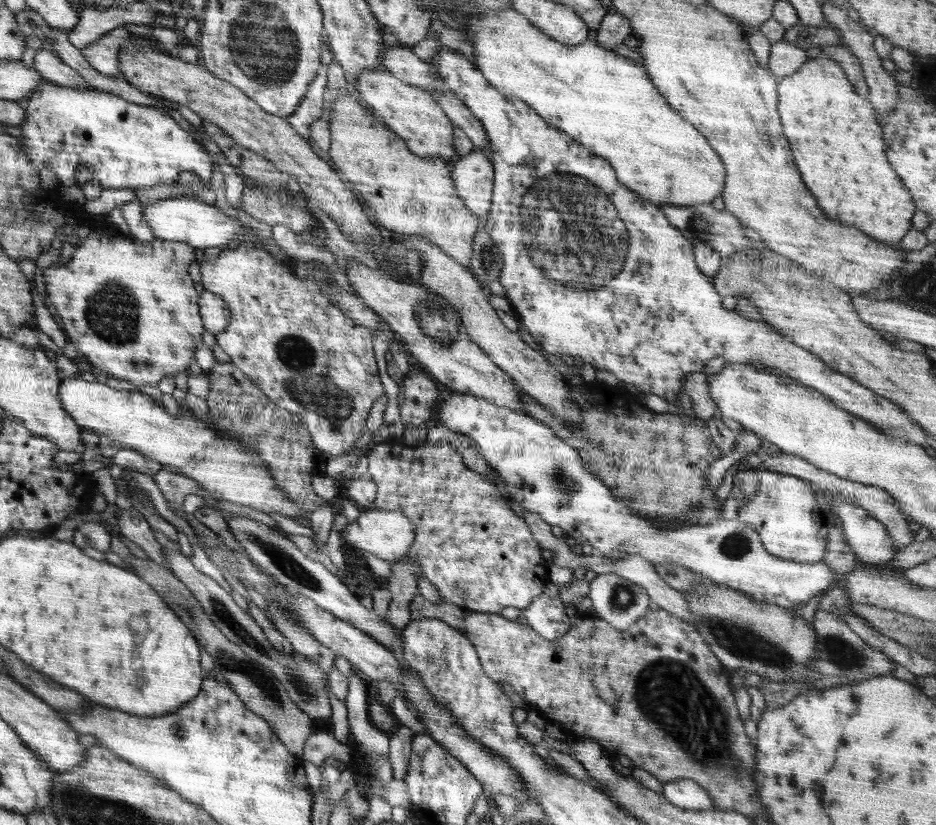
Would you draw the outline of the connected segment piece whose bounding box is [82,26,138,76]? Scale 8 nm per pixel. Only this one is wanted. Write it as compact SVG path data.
M124 26L115 28L102 35L102 38L83 48L84 58L100 74L108 76L122 76L119 69L118 52L123 46L135 44L137 37L129 33Z

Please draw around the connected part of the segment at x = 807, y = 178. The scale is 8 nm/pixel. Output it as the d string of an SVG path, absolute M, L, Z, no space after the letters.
M823 55L807 59L794 74L779 78L777 83L780 96L778 114L782 118L784 136L790 142L804 184L816 196L824 214L844 226L856 226L880 242L888 242L888 245L898 242L896 245L900 246L900 240L912 227L912 216L917 208L909 190L886 160L878 115L874 114L868 98L865 99L855 91L836 61Z

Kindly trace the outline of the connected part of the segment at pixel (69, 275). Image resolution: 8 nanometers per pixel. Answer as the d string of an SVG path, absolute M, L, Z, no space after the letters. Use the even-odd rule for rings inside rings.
M101 229L90 232L86 240L81 240L80 245L76 248L73 257L64 265L48 267L44 270L45 290L48 291L49 298L54 303L62 322L64 323L67 336L75 345L75 348L92 362L94 367L98 367L102 372L106 372L113 378L128 380L135 385L157 386L163 376L175 377L178 372L184 372L190 368L192 358L194 358L194 338L196 346L202 342L204 334L203 320L200 320L198 308L198 292L194 290L194 284L190 280L190 264L194 262L194 247L184 241L171 241L154 239L150 242L138 241L131 237L119 236L110 230Z

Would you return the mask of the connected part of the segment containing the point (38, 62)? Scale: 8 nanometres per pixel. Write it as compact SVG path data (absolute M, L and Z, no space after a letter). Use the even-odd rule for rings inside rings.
M44 48L36 53L33 68L39 71L44 79L60 86L71 87L74 90L89 90L92 88L87 83L85 76Z

